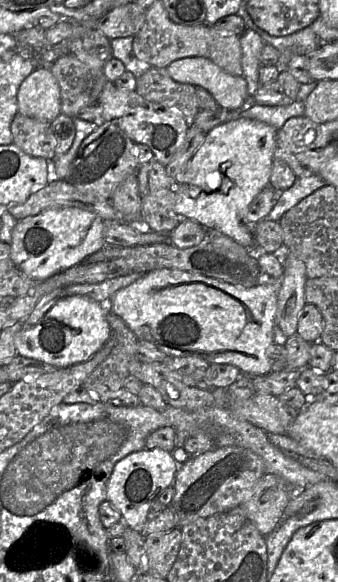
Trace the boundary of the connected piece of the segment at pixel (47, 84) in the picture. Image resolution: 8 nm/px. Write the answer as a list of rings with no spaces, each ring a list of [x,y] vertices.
[[[41,65],[22,82],[18,113],[50,124],[61,113],[60,88],[50,67]]]

